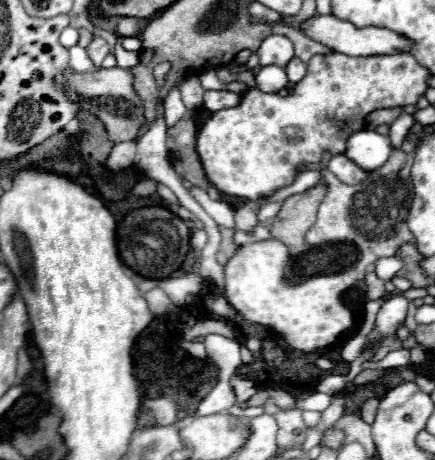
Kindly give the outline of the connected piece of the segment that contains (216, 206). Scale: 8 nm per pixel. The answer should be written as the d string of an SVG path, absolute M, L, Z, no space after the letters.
M190 187L188 193L204 207L204 211L206 211L220 227L234 229L234 209L232 209L228 203L210 199L210 197L204 193L204 189L200 189L200 187Z

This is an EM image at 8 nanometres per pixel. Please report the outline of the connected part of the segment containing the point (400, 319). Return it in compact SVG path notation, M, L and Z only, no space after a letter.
M398 293L398 295L394 295L392 299L388 299L382 305L382 309L376 315L376 327L380 329L382 339L388 337L388 335L394 335L396 329L404 323L406 311L408 311L408 303L410 301L402 293Z

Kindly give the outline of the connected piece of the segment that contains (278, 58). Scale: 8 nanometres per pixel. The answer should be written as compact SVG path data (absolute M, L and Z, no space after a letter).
M270 35L268 39L262 41L258 49L260 65L278 65L286 67L288 61L294 57L294 47L288 37L284 35Z

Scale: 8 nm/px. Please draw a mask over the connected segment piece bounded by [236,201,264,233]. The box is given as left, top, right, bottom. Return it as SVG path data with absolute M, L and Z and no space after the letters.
M248 201L246 205L242 205L240 209L236 209L236 221L242 221L244 225L240 225L242 231L248 231L252 233L254 227L258 225L258 219L256 219L256 209L258 205L262 205L264 201Z

